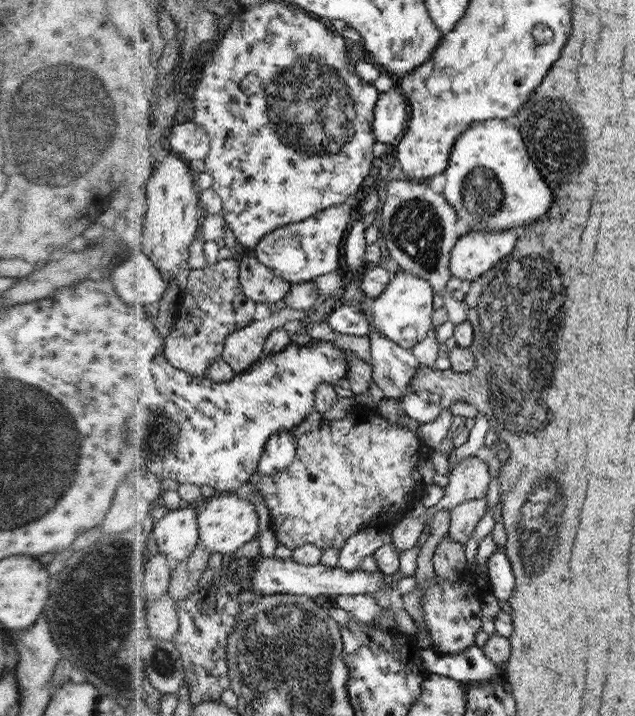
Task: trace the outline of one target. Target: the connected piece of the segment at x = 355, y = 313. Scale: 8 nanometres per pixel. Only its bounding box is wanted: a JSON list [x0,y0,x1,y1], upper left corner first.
[328,303,372,336]

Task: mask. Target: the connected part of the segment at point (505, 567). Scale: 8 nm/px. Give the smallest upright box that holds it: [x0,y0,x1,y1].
[488,548,515,602]

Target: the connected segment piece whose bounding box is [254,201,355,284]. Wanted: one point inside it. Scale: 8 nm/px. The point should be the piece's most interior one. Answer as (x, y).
(300, 253)

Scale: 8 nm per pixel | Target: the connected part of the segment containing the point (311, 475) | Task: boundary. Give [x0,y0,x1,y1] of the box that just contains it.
[260,414,433,552]

